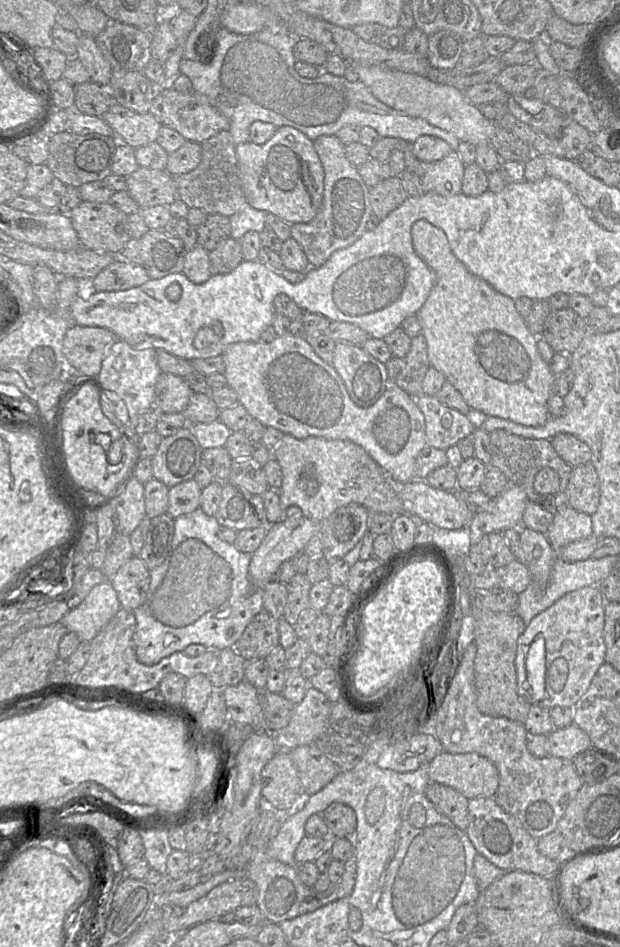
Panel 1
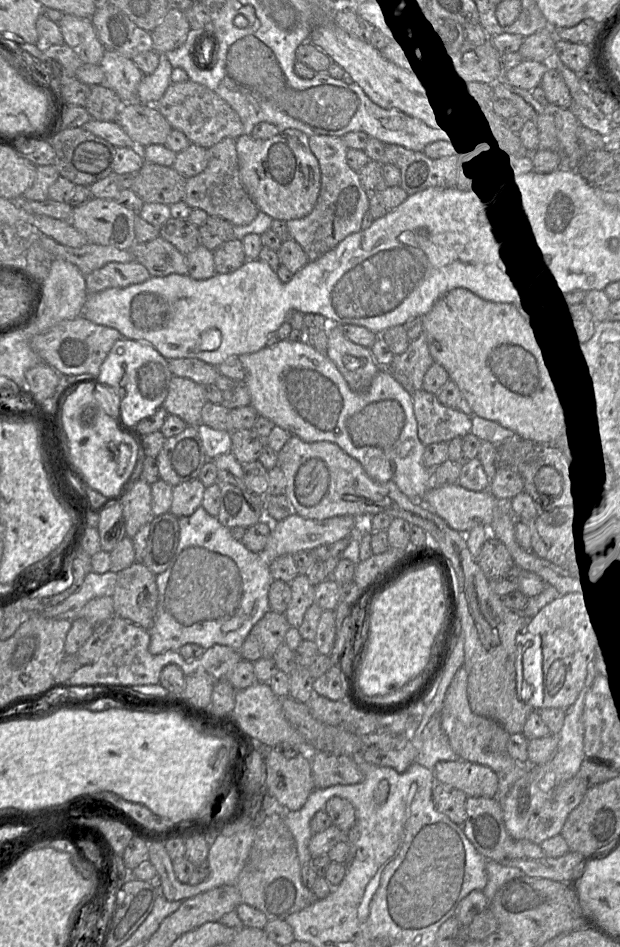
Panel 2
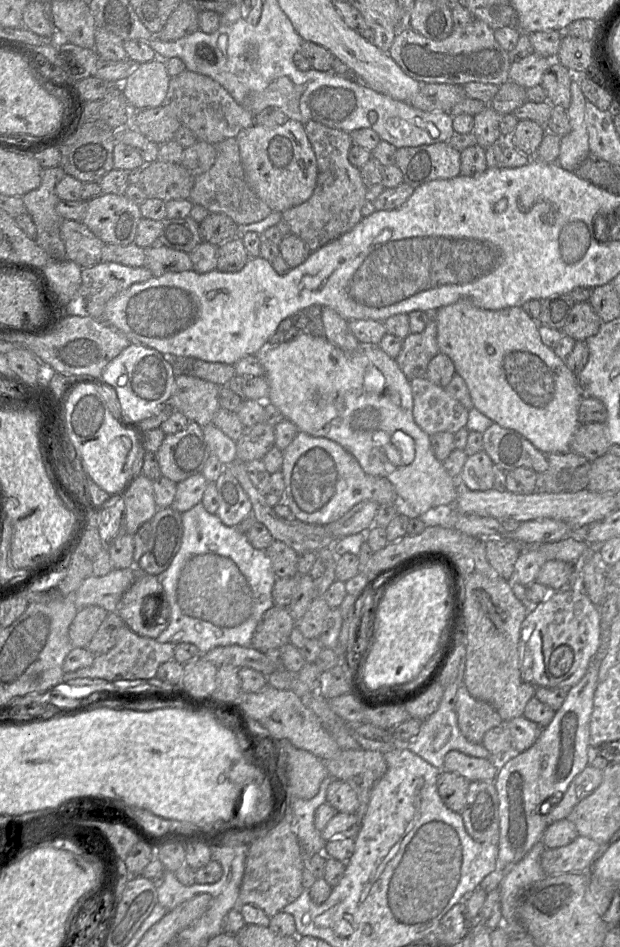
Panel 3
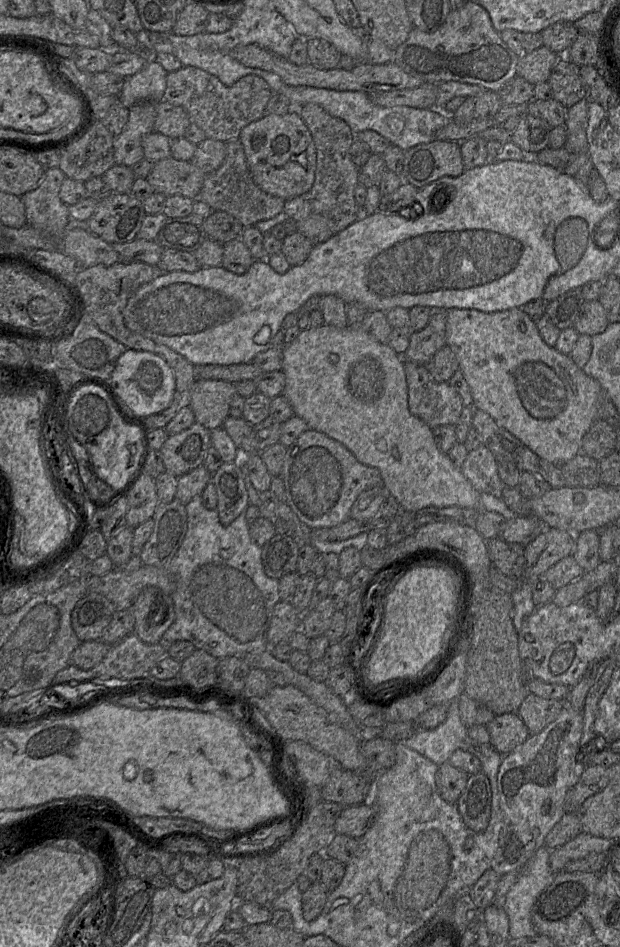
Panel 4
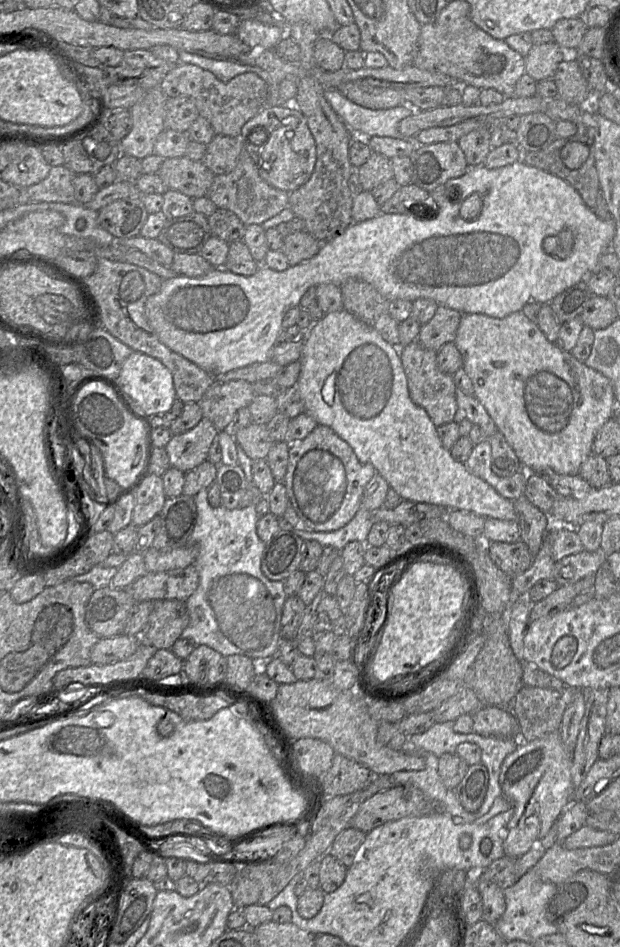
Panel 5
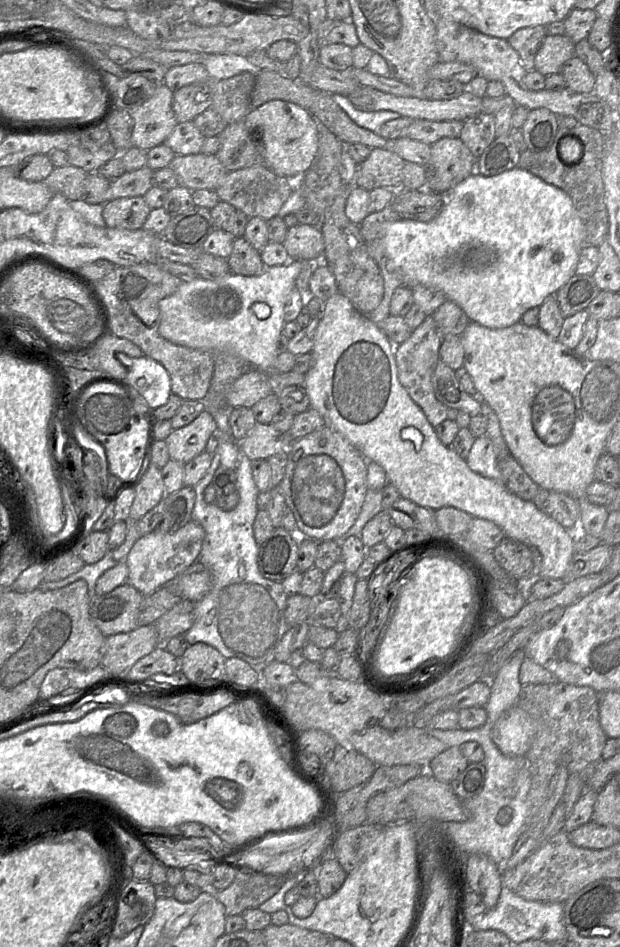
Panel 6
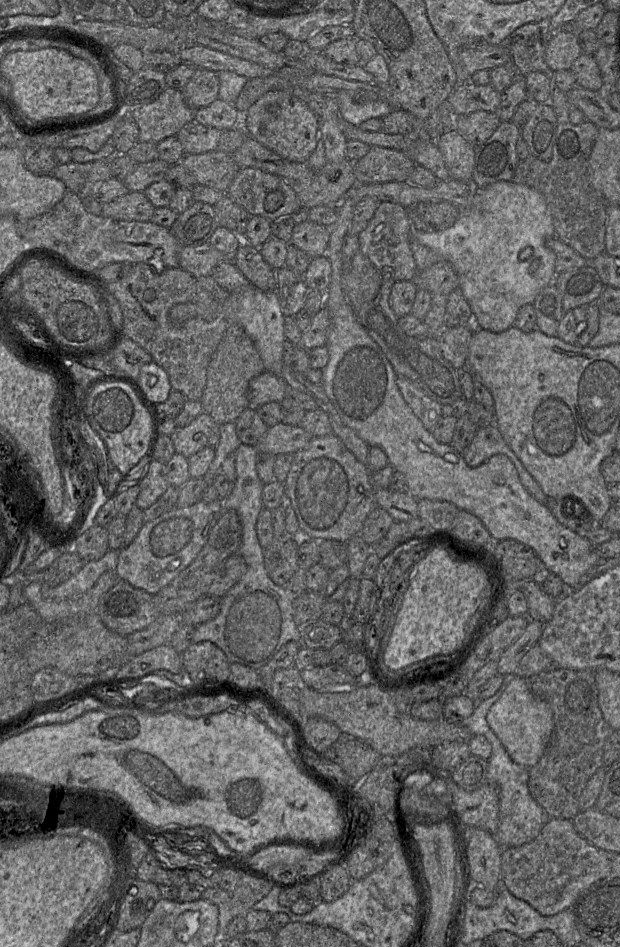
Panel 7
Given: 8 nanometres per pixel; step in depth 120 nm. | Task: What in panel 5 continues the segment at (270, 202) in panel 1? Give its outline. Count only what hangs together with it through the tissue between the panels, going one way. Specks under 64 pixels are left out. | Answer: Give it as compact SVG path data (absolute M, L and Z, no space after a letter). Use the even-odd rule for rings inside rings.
M293 103L264 107L243 125L240 138L259 175L270 186L290 193L310 179L316 163L316 144L305 116ZM255 127L266 129L264 144L252 144L248 140L249 132L253 133Z

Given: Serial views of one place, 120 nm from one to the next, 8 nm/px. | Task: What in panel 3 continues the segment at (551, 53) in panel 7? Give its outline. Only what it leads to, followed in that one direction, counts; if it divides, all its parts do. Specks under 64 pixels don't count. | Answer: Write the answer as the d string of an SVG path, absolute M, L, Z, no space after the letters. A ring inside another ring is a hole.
M534 52L519 61L515 61L511 63L509 69L509 81L526 89L539 85L552 60Z

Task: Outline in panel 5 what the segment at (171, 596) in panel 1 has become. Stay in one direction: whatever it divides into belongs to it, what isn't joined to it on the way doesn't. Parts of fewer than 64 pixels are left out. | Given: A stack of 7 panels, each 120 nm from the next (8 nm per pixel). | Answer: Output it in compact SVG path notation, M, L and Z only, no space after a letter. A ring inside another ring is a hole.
M207 488L194 496L196 520L190 534L190 543L198 546L194 565L199 573L197 589L186 600L188 625L181 638L191 640L195 645L205 645L224 657L244 655L257 663L264 663L277 654L281 642L281 616L287 598L283 581L272 581L261 571L261 558L265 543L258 537L256 524L259 518L256 505L227 509L211 506L207 501Z

